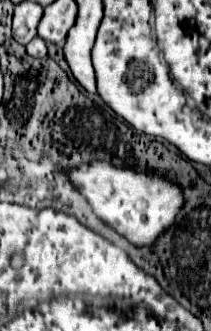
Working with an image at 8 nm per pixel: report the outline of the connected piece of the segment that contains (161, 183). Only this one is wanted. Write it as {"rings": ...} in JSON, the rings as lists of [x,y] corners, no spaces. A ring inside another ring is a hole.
{"rings":[[[96,160],[86,168],[70,170],[70,180],[90,202],[96,216],[124,234],[134,246],[152,246],[166,226],[174,222],[178,210],[184,204],[184,198],[172,200],[172,194],[182,194],[180,186],[156,172],[134,172]]]}

